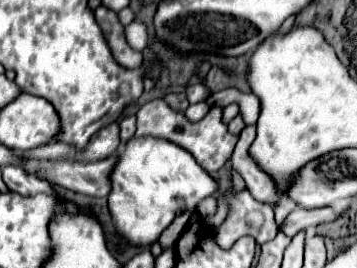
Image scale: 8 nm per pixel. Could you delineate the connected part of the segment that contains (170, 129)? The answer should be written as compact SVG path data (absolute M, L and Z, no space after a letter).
M163 99L149 101L137 111L137 133L135 135L137 137L153 135L153 137L161 137L161 139L177 143L179 147L187 149L205 171L217 171L225 161L229 161L231 153L235 149L235 143L237 143L237 137L231 135L227 131L227 125L221 121L219 107L211 107L209 113L201 121L189 123L181 111L171 109Z

